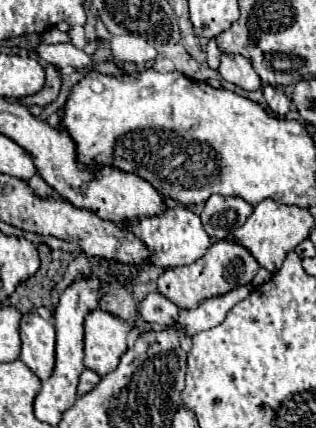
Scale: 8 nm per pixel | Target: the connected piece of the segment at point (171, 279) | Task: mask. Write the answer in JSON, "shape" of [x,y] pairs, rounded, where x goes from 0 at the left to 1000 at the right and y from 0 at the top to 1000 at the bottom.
{"shape":[[[706,558],[674,568],[655,582],[649,600],[636,600],[636,610],[617,610],[611,619],[585,619],[573,629],[535,629],[509,638],[497,652],[497,680],[522,689],[535,703],[547,703],[566,722],[617,722],[649,699],[712,689],[763,666],[794,661],[813,633],[820,633],[820,614],[794,600],[782,582],[769,582],[763,572],[725,558]]]}

